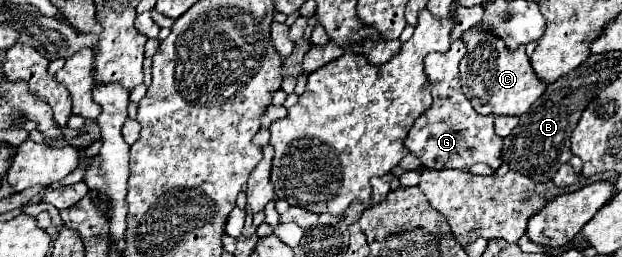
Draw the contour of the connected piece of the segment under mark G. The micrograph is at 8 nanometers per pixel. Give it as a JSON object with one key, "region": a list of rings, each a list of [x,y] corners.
{"region":[[[455,40],[447,54],[429,54],[425,58],[425,72],[431,82],[433,104],[413,124],[405,138],[405,146],[413,152],[425,168],[467,168],[483,162],[493,170],[501,166],[501,138],[493,130],[493,114],[481,116],[469,104],[469,98],[461,92],[459,60],[465,56],[465,42]]]}

